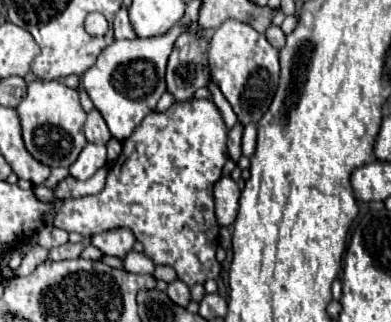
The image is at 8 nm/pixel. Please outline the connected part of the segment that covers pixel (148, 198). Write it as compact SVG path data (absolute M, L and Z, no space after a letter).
M192 99L186 105L174 103L164 113L146 115L138 129L134 129L134 133L126 141L122 141L122 153L112 163L102 193L92 197L64 199L52 225L68 233L76 231L84 237L92 237L114 227L128 227L144 245L146 257L150 257L156 265L164 263L174 267L178 279L186 281L188 287L216 279L220 275L220 263L216 261L220 227L214 215L212 191L214 181L222 177L222 167L228 161L226 137L228 129L224 125L224 119L210 99Z

